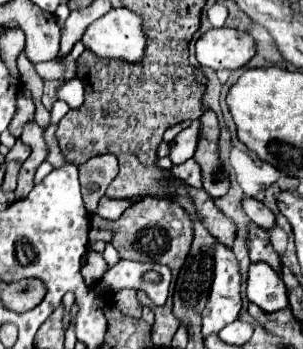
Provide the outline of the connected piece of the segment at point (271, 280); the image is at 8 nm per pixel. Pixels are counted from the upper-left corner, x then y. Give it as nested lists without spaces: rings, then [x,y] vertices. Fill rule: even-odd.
[[[251,262],[247,270],[247,298],[265,312],[287,308],[287,292],[281,276],[267,262]]]

